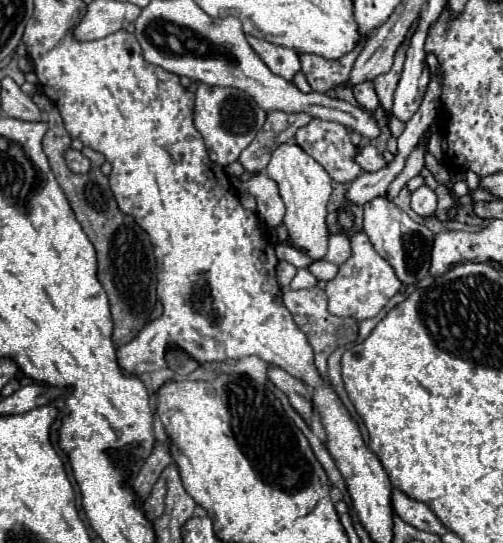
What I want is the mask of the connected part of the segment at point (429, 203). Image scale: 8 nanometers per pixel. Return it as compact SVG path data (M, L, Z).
M422 185L420 189L416 189L412 193L410 205L412 205L412 211L416 215L420 215L420 217L426 219L426 217L434 215L434 211L436 211L436 193L432 189L428 189L426 185Z

